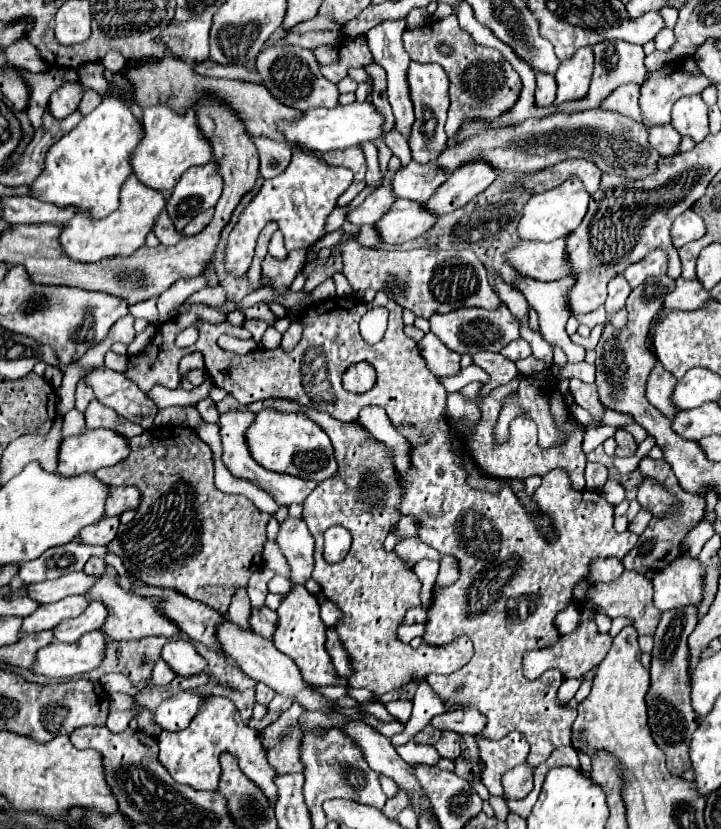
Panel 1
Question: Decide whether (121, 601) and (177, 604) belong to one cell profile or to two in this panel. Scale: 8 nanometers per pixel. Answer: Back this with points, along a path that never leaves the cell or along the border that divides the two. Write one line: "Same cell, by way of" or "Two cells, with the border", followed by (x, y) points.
Two cells, with the border (117, 575), (117, 583), (121, 589), (133, 593), (133, 595), (140, 598), (154, 599), (160, 614), (168, 617), (168, 620), (173, 622), (181, 632)

